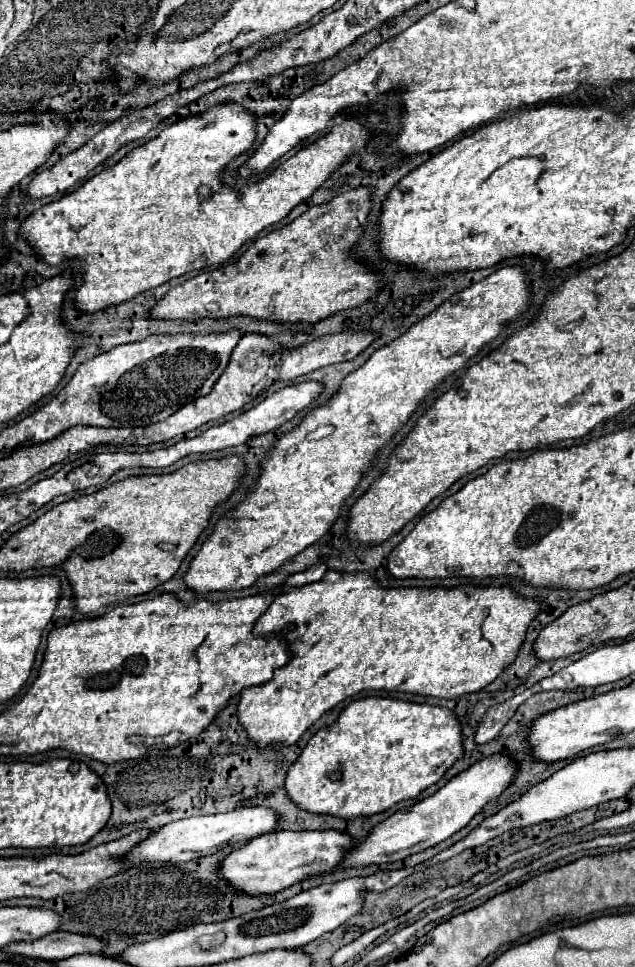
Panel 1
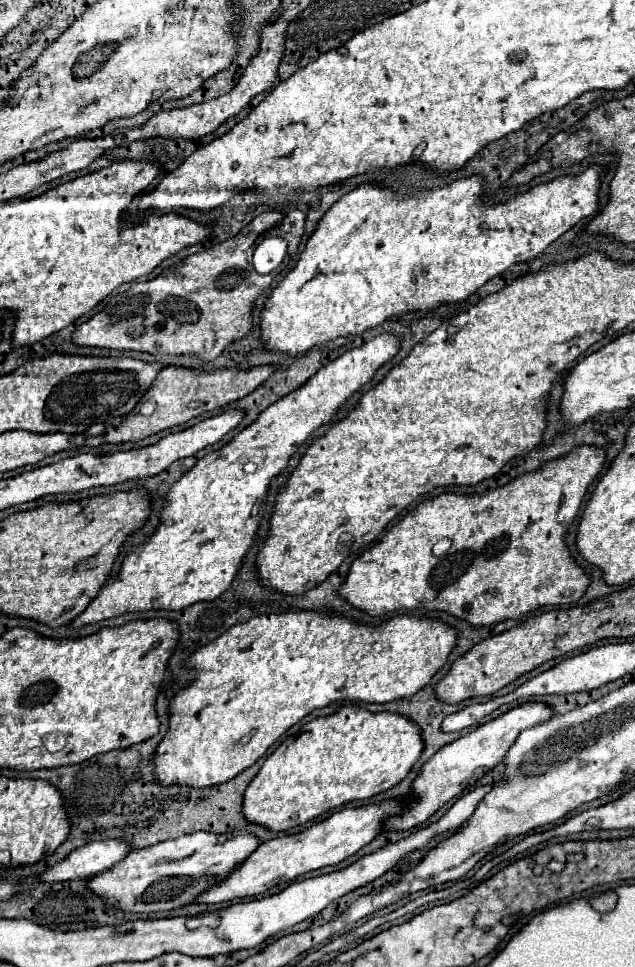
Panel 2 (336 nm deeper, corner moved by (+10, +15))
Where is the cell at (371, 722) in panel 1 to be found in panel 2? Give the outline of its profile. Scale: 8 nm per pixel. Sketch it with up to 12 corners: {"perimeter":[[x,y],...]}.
{"perimeter":[[343,705],[281,743],[245,791],[285,831],[403,781],[415,721]]}

